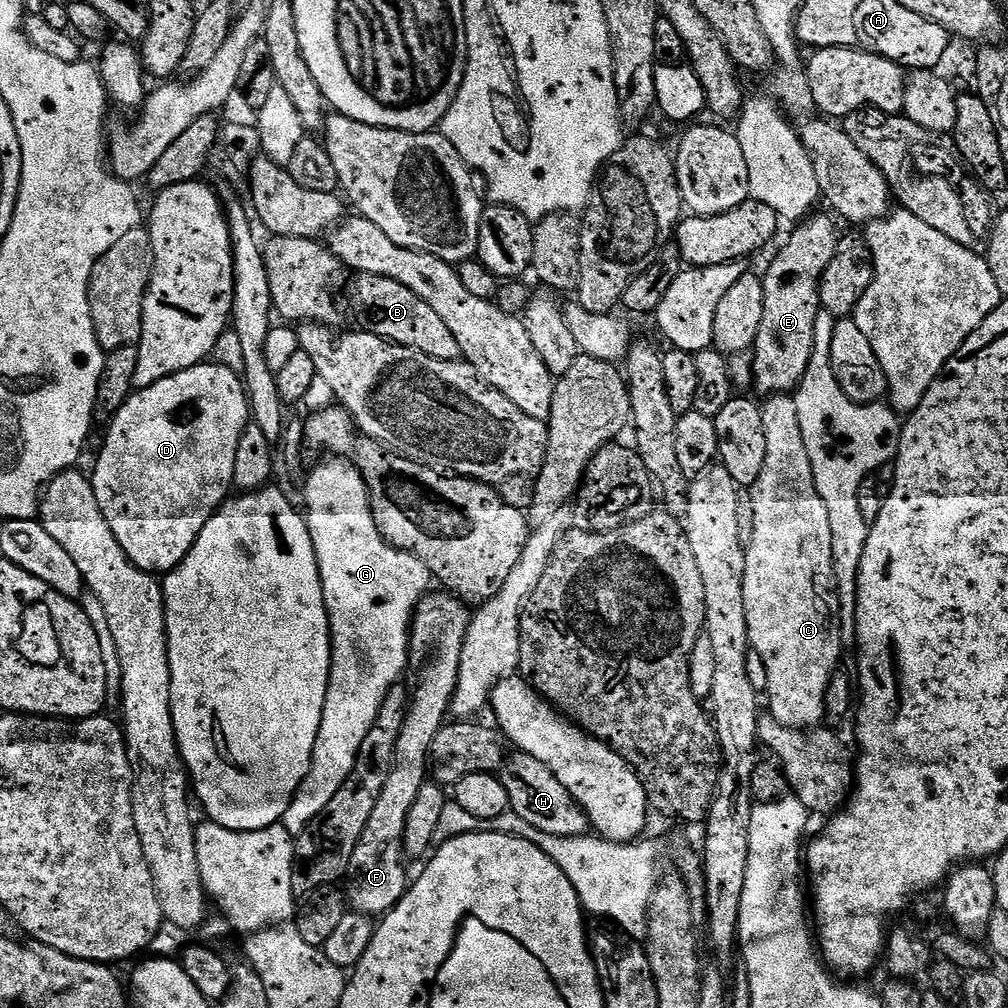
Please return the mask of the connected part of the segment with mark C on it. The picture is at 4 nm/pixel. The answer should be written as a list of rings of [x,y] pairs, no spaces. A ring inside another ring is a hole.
[[[769,395],[762,404],[762,426],[766,430],[766,462],[762,466],[762,474],[758,474],[758,482],[750,491],[754,506],[754,534],[746,541],[746,574],[744,575],[743,594],[746,602],[746,624],[748,626],[748,643],[751,651],[757,652],[766,666],[768,687],[766,689],[767,711],[782,726],[790,726],[801,730],[812,730],[825,723],[824,703],[826,690],[830,686],[830,678],[836,673],[840,660],[840,595],[836,589],[834,570],[834,546],[830,534],[830,514],[826,510],[826,502],[822,502],[822,494],[818,494],[818,486],[814,478],[814,470],[810,466],[810,454],[806,454],[806,442],[802,442],[802,426],[798,422],[798,406],[791,395]]]

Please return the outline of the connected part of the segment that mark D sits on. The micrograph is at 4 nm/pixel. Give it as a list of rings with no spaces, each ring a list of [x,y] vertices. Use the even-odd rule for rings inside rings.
[[[212,363],[195,364],[192,368],[154,382],[154,386],[146,386],[133,391],[132,395],[128,397],[128,401],[116,411],[115,416],[107,425],[108,433],[104,436],[104,445],[100,448],[96,469],[90,472],[94,494],[98,498],[98,506],[106,518],[106,522],[110,522],[110,530],[114,530],[114,538],[118,538],[118,546],[122,546],[122,550],[126,550],[126,558],[130,558],[130,562],[134,562],[134,566],[138,566],[143,572],[167,574],[174,571],[188,557],[198,534],[202,534],[206,522],[210,522],[212,515],[229,499],[228,491],[233,491],[234,488],[232,479],[234,478],[234,458],[238,454],[238,438],[242,438],[244,427],[250,422],[248,393],[241,373],[237,369],[235,372],[234,369],[227,368],[224,364]]]

